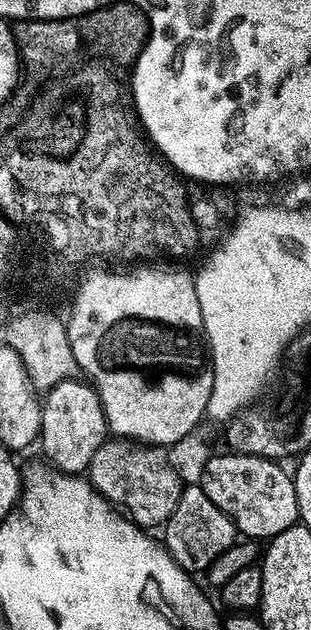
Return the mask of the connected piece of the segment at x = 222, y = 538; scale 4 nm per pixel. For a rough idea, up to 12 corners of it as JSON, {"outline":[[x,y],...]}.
{"outline":[[198,485],[181,490],[162,545],[189,573],[207,572],[238,539]]}

